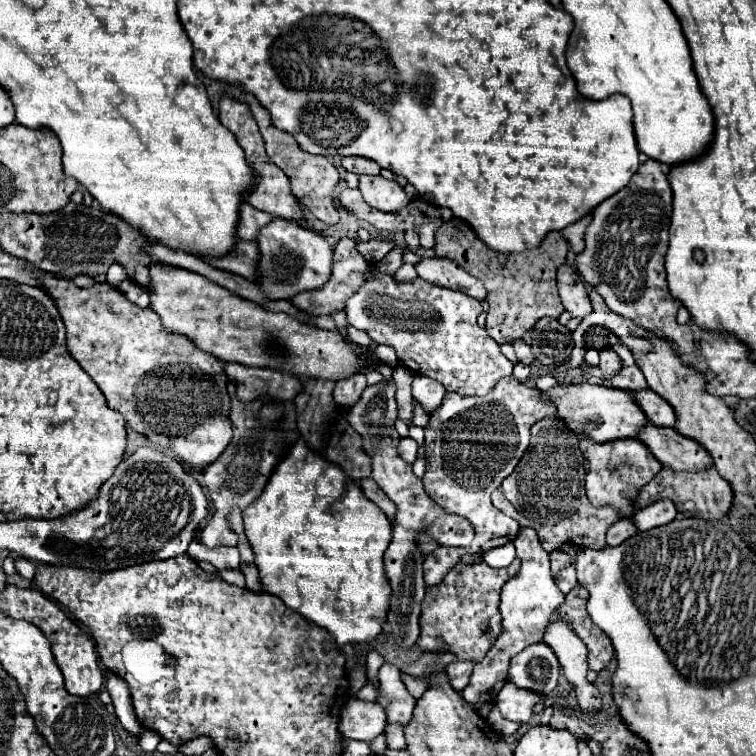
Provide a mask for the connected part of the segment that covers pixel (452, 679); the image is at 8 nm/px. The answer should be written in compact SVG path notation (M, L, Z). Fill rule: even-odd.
M453 661L447 665L445 671L447 671L449 683L453 683L453 689L457 689L461 693L467 687L473 667L475 667L473 661Z

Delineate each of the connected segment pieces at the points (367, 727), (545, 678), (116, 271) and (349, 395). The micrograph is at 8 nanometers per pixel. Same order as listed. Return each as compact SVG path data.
M351 697L343 707L339 731L347 739L369 743L383 733L383 717L385 717L385 711L381 709L379 703L375 701L369 703L369 701Z
M545 643L529 645L511 659L507 681L515 687L549 695L557 687L557 679L559 661Z
M111 265L111 267L109 267L109 271L107 271L107 281L109 281L111 285L117 287L117 285L123 281L123 277L127 277L127 275L125 275L125 269L123 269L121 265Z
M357 373L349 379L337 381L335 391L333 391L333 399L339 407L353 407L353 403L357 403L357 399L361 399L361 391L365 391L365 387L367 387L365 375Z

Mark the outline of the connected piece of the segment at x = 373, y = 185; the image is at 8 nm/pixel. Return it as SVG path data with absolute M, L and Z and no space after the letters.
M381 175L359 177L359 191L367 205L379 209L379 211L399 211L409 203L403 187L399 183L387 181Z

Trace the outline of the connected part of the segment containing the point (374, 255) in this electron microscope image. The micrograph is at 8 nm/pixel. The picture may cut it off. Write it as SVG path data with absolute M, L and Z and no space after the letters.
M377 237L377 239L371 239L369 243L357 241L357 251L359 251L369 263L379 263L393 247L395 247L393 239L387 239L387 237L385 237L385 239Z

